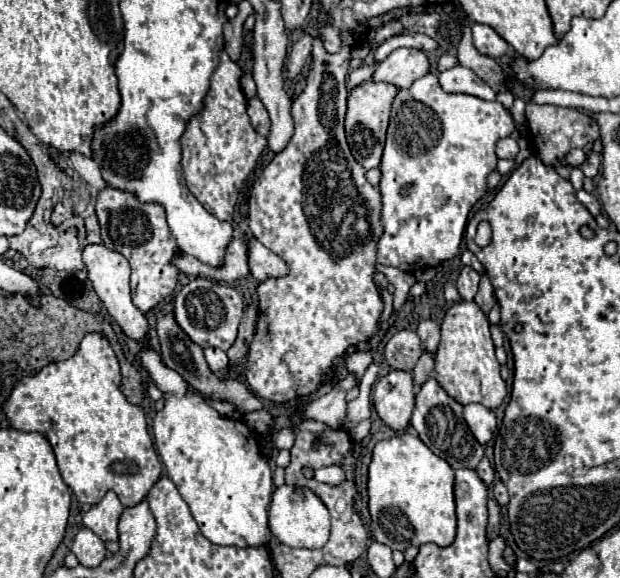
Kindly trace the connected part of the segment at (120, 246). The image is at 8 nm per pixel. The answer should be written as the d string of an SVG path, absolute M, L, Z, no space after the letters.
M104 188L100 192L96 214L102 226L102 244L114 248L116 252L122 252L132 266L130 288L134 306L142 312L152 310L158 302L174 292L178 282L178 270L170 266L170 260L174 258L174 252L178 252L178 246L166 224L166 214L162 208L158 208L158 204L142 204L128 192L114 188Z

